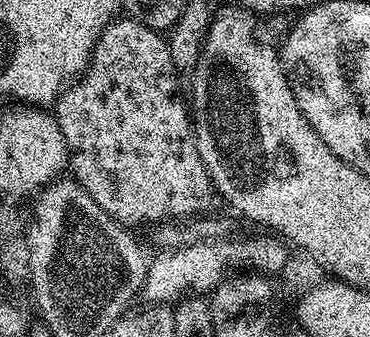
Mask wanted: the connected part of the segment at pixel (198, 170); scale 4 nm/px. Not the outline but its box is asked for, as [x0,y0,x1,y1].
[53,16,217,228]

